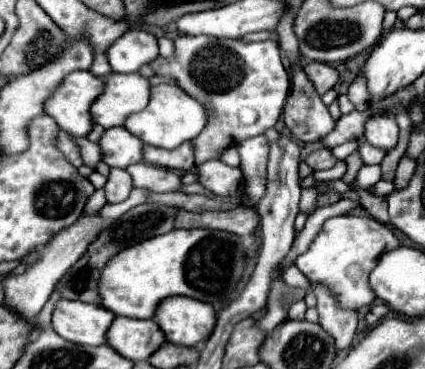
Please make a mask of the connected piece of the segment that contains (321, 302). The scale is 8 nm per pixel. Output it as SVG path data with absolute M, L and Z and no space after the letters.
M313 285L313 291L317 295L317 311L321 317L321 327L335 339L339 351L349 347L357 329L357 311L339 309L333 295L321 285L317 287Z

